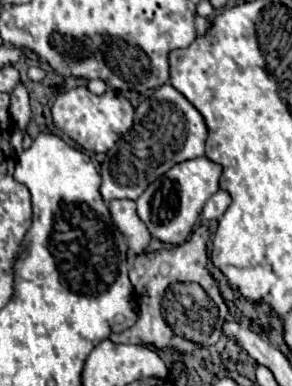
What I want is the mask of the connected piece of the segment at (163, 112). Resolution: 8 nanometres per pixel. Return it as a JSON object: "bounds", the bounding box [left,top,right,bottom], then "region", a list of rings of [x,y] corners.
{"bounds":[100,84,206,202],"region":[[[170,84],[158,88],[150,98],[140,102],[134,114],[134,126],[116,142],[108,152],[106,164],[102,164],[102,186],[100,194],[106,202],[114,198],[136,200],[146,188],[146,164],[144,162],[164,162],[164,168],[172,168],[184,160],[204,156],[206,124],[202,114]]]}

